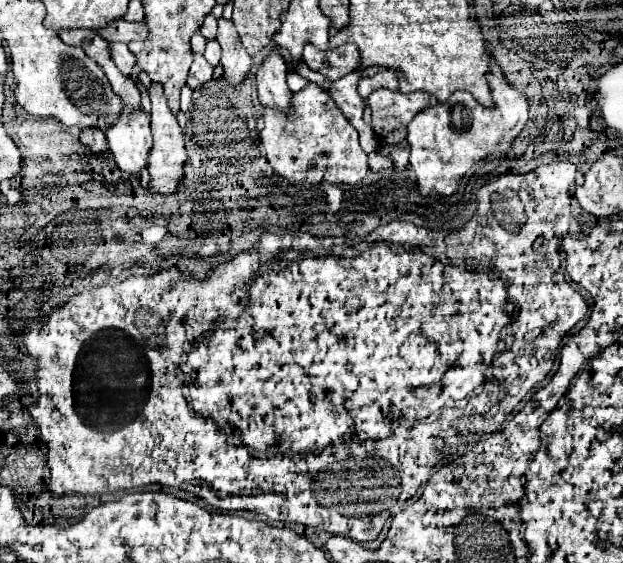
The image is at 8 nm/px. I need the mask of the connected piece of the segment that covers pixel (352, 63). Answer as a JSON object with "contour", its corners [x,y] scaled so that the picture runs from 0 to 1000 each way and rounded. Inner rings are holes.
{"contour":[[[565,76],[549,80],[543,87],[526,87],[526,94],[517,94],[507,83],[491,80],[485,105],[501,126],[523,133],[530,144],[539,144],[578,123],[578,91]]]}

